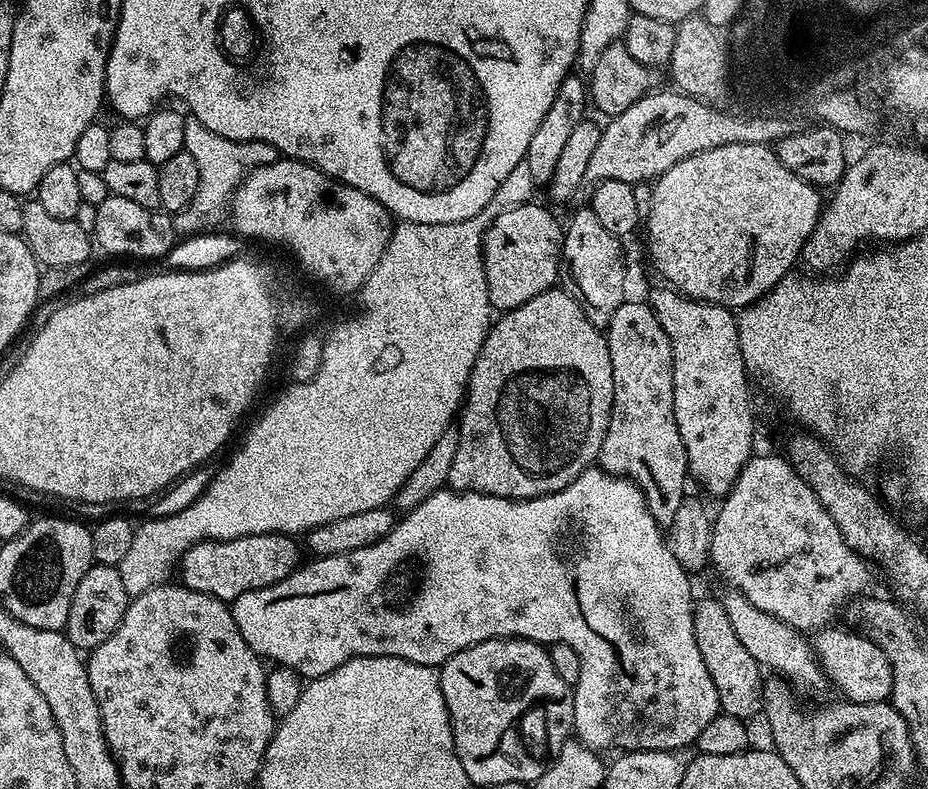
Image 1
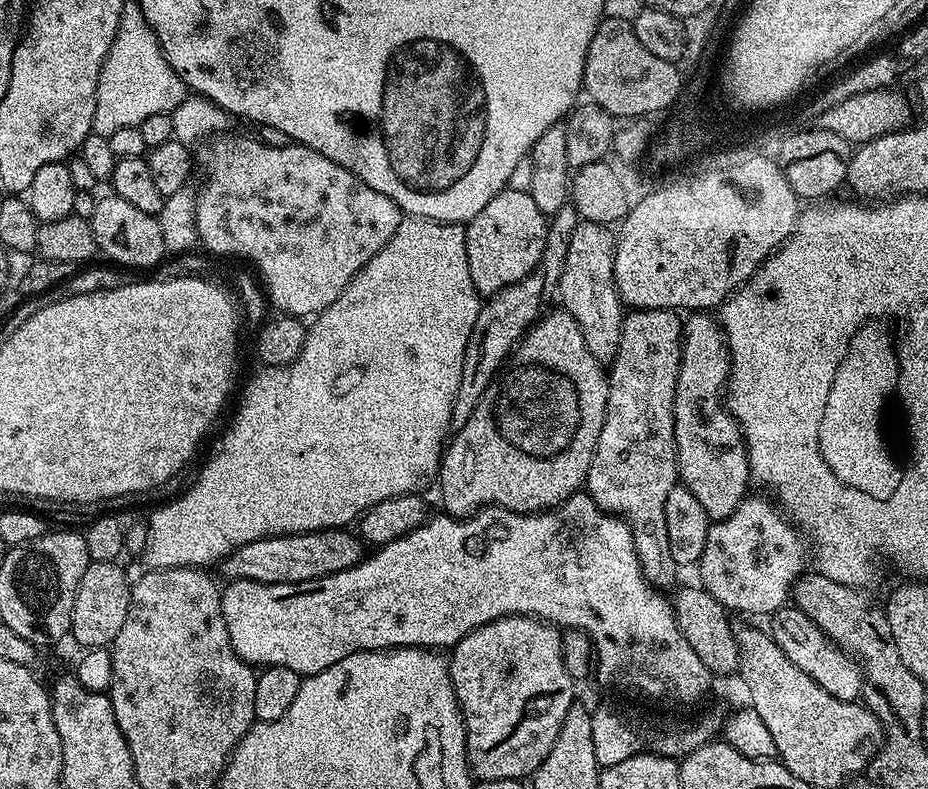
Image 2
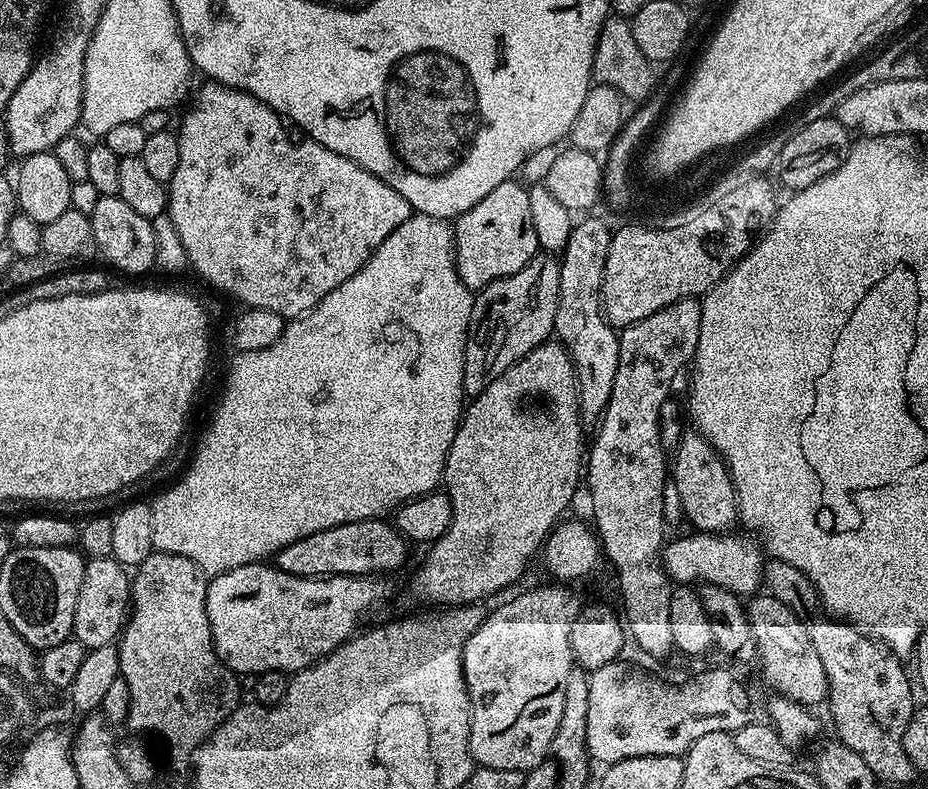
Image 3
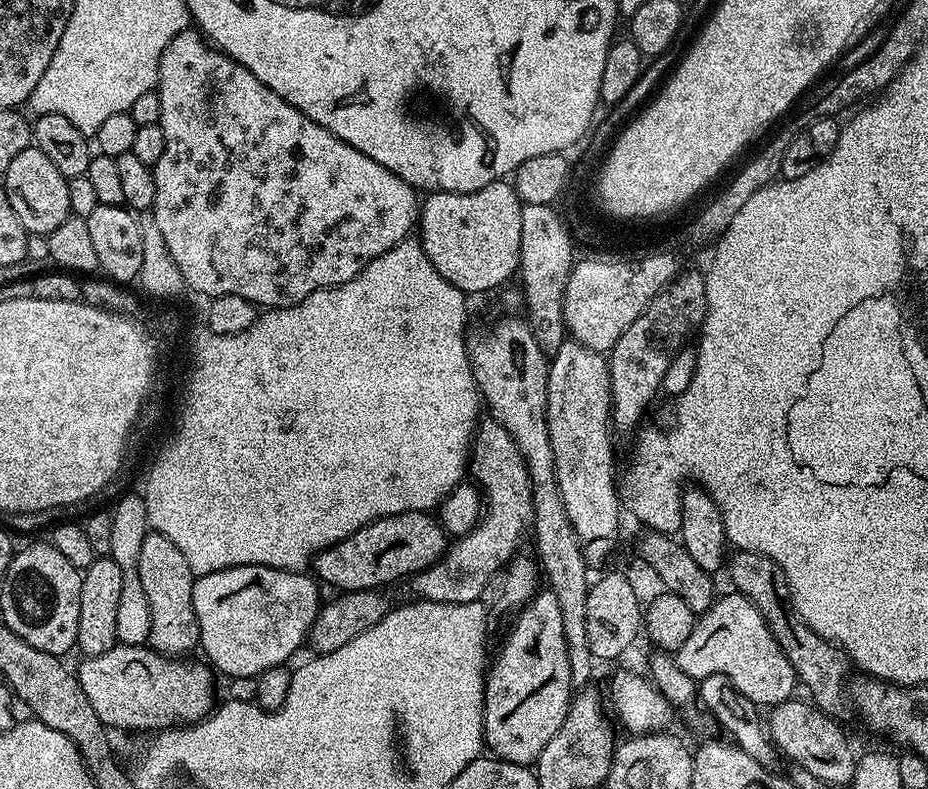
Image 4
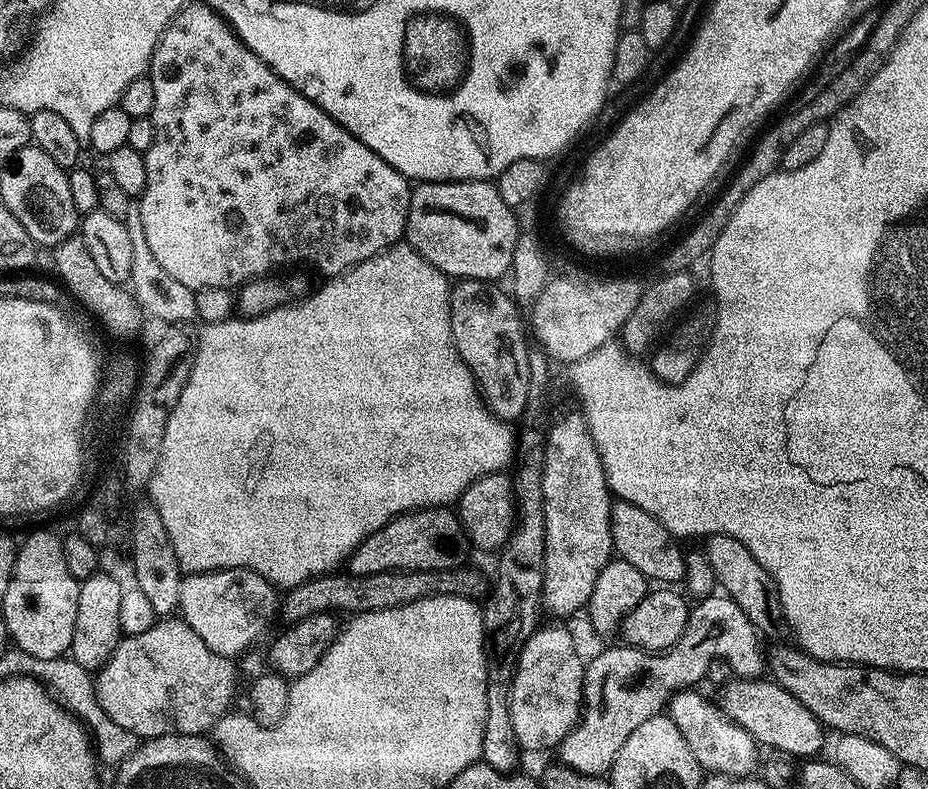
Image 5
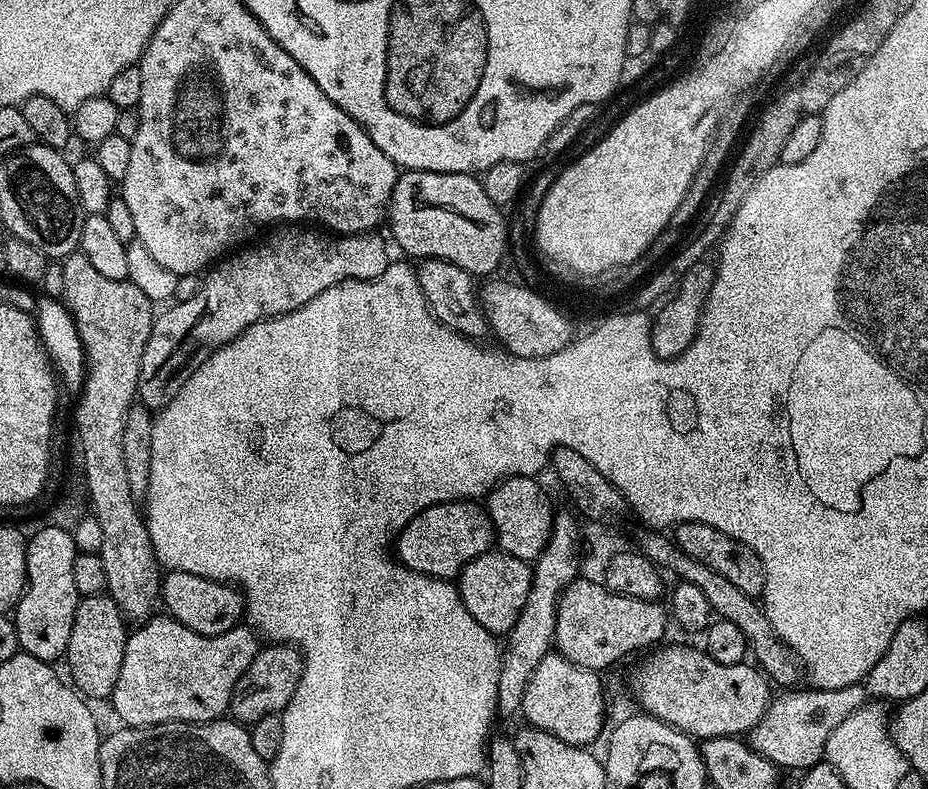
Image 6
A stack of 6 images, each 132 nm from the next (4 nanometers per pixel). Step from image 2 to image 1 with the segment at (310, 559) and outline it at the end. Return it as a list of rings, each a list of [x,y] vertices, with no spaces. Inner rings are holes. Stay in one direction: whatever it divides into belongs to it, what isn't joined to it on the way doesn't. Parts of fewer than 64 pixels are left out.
[[[263,532],[233,540],[204,540],[186,552],[178,565],[178,576],[185,588],[210,594],[231,602],[250,590],[262,590],[282,582],[301,567],[300,548],[291,535],[283,532]]]

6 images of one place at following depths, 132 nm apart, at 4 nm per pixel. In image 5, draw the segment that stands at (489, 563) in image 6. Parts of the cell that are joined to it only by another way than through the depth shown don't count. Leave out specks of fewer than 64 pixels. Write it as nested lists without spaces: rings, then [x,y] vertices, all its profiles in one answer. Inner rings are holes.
[[[457,569],[446,571],[412,571],[395,572],[382,571],[378,574],[353,576],[343,572],[329,573],[327,576],[317,576],[312,580],[289,589],[278,606],[278,620],[281,625],[297,624],[302,618],[314,613],[339,612],[338,610],[355,614],[357,612],[372,612],[374,609],[396,608],[403,604],[426,596],[464,595],[469,599],[479,599],[485,595],[485,582],[474,570],[464,573]],[[484,592],[484,593],[483,593]],[[285,596],[285,598],[284,598]]]

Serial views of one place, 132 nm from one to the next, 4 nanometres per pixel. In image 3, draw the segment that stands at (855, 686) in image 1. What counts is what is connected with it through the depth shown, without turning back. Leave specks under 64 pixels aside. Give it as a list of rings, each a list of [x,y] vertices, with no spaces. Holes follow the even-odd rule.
[[[756,594],[747,601],[746,611],[752,621],[752,642],[755,655],[760,655],[760,672],[764,680],[773,689],[777,696],[784,696],[805,706],[823,705],[828,698],[828,679],[826,669],[818,659],[818,650],[814,650],[814,642],[808,633],[808,624],[805,623],[791,608],[787,608],[778,598],[767,594]]]

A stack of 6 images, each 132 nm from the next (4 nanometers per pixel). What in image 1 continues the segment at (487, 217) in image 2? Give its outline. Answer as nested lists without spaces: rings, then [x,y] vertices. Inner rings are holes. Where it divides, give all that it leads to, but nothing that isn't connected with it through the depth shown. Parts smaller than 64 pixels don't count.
[[[537,202],[517,204],[505,207],[505,212],[496,212],[491,224],[484,229],[484,269],[486,270],[486,286],[490,294],[490,302],[497,313],[503,314],[530,302],[538,294],[557,283],[562,272],[562,249],[564,234],[562,224],[552,217],[548,208]]]

